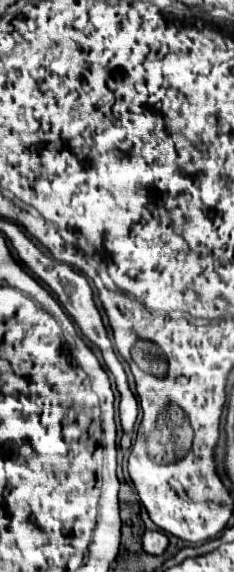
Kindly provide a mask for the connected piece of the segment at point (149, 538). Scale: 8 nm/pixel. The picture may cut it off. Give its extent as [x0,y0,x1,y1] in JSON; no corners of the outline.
[142,531,168,555]

